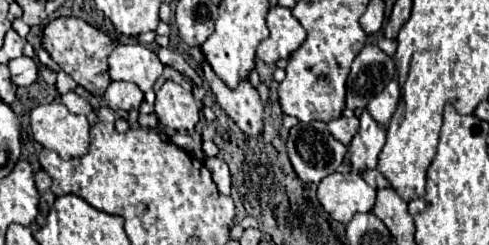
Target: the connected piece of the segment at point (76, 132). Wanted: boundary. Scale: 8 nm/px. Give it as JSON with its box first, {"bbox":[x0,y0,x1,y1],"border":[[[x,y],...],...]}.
{"bbox":[30,99,90,159],"border":[[[58,99],[34,107],[30,125],[34,139],[42,147],[54,149],[62,159],[82,157],[90,145],[88,119],[70,113]]]}

